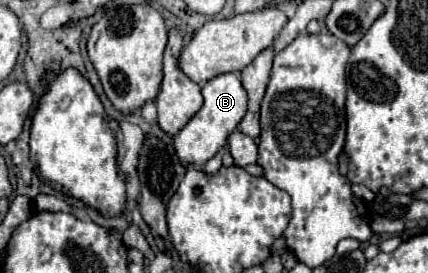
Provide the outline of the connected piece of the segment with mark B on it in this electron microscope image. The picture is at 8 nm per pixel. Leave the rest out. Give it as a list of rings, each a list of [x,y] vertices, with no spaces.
[[[223,73],[213,79],[209,79],[203,85],[203,97],[205,103],[197,111],[197,115],[175,135],[175,151],[179,157],[183,157],[183,163],[189,165],[203,165],[207,163],[225,143],[227,137],[235,131],[239,121],[247,113],[247,91],[241,85],[241,79],[237,73]]]

